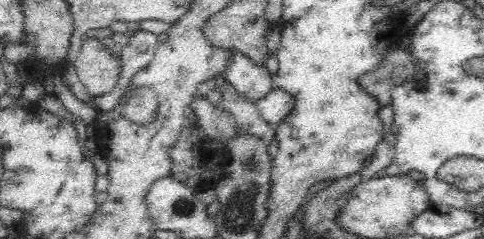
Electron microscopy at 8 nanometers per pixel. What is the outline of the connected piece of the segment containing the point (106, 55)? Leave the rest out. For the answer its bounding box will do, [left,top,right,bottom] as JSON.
[75,37,121,97]

